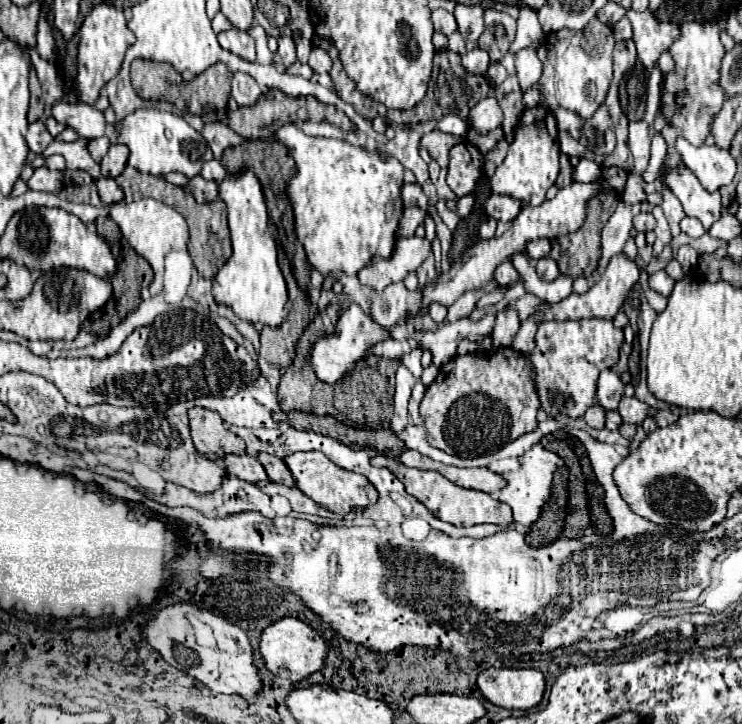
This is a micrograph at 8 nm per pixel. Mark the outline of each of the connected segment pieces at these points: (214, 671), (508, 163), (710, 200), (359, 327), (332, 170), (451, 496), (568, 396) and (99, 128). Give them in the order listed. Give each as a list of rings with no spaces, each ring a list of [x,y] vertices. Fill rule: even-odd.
[[[178,603],[172,607],[162,609],[152,621],[146,625],[146,637],[148,643],[168,661],[172,667],[192,675],[200,683],[204,683],[208,689],[214,693],[224,693],[224,695],[240,695],[248,703],[256,703],[258,693],[262,691],[262,679],[258,677],[258,667],[254,665],[254,655],[252,655],[252,645],[244,629],[238,625],[232,625],[224,617],[212,615],[206,609],[194,609],[190,603]],[[194,619],[208,623],[214,631],[216,647],[202,647],[196,641],[196,631],[194,631]]]
[[[546,107],[526,109],[520,117],[516,135],[508,147],[506,159],[502,161],[502,165],[496,167],[494,175],[490,177],[492,193],[512,195],[522,203],[540,205],[546,197],[546,191],[556,183],[558,155],[560,155],[558,131],[556,131],[556,119],[552,117],[552,111]]]
[[[690,169],[668,171],[666,181],[668,181],[670,191],[680,199],[684,213],[688,217],[700,219],[704,229],[710,229],[724,213],[722,203],[720,203],[720,193],[718,191],[708,193]]]
[[[352,303],[336,321],[336,333],[322,335],[312,345],[308,363],[320,381],[336,383],[346,371],[350,371],[354,367],[356,361],[364,359],[368,345],[374,345],[376,341],[382,341],[382,339],[388,339],[388,333],[384,333],[384,329],[380,329],[380,325],[376,325],[356,303]]]
[[[288,123],[274,135],[276,141],[284,143],[290,149],[290,155],[296,161],[296,173],[286,183],[286,193],[294,209],[296,219],[296,235],[298,241],[304,245],[304,251],[308,255],[308,263],[326,275],[356,275],[362,267],[372,265],[374,257],[390,259],[396,237],[398,237],[398,225],[402,217],[402,175],[404,167],[402,163],[386,153],[370,153],[364,147],[354,147],[348,141],[342,139],[326,139],[326,137],[310,137],[306,135],[298,125]]]
[[[374,455],[370,459],[370,463],[374,467],[386,467],[390,469],[400,481],[402,485],[406,487],[406,491],[410,495],[414,495],[422,505],[426,505],[426,509],[438,517],[440,521],[448,521],[456,527],[472,527],[472,525],[478,525],[478,523],[494,523],[494,525],[500,525],[500,527],[506,527],[512,523],[512,511],[508,509],[508,505],[500,503],[498,499],[490,497],[488,493],[482,493],[482,491],[474,491],[474,489],[464,489],[464,487],[458,487],[454,485],[452,481],[444,479],[440,473],[436,471],[420,471],[420,469],[410,469],[406,465],[402,465],[398,459],[392,459],[392,457],[384,457],[384,455]]]
[[[584,319],[584,321],[544,321],[536,333],[536,349],[530,355],[534,369],[536,369],[536,391],[542,403],[542,409],[552,415],[566,415],[566,417],[582,417],[586,409],[594,403],[596,393],[596,379],[600,371],[618,363],[618,351],[624,343],[624,335],[620,329],[614,329],[612,321],[604,319]]]
[[[58,101],[52,105],[52,117],[58,123],[64,123],[72,129],[76,129],[76,133],[82,139],[94,139],[94,137],[102,137],[104,135],[104,115],[90,107],[90,105],[70,105],[64,101]]]

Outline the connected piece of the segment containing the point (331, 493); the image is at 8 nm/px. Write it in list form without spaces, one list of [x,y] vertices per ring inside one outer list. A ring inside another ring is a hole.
[[[298,451],[298,453],[284,457],[284,463],[288,465],[288,469],[296,481],[296,487],[304,495],[314,499],[318,505],[322,505],[334,513],[344,515],[344,513],[352,511],[354,507],[368,507],[368,505],[376,503],[376,489],[364,475],[358,475],[358,473],[352,473],[352,471],[346,471],[346,469],[334,465],[322,451]]]

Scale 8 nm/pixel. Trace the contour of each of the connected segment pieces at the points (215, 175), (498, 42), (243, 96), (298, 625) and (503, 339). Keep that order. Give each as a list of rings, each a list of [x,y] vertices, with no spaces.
[[[210,159],[210,161],[204,163],[200,175],[202,175],[204,179],[212,179],[212,181],[220,183],[220,181],[226,177],[226,173],[228,173],[228,171],[222,167],[222,163],[220,163],[218,159]]]
[[[486,9],[484,21],[486,31],[480,37],[478,47],[490,55],[490,63],[498,63],[508,53],[508,47],[516,37],[516,21],[508,13],[496,9]]]
[[[234,73],[232,75],[232,97],[240,107],[248,107],[256,103],[256,97],[260,95],[258,83],[248,73]]]
[[[284,617],[284,619],[268,625],[262,631],[260,653],[262,653],[270,673],[274,673],[280,679],[288,679],[290,683],[300,683],[302,679],[310,677],[312,673],[324,669],[328,647],[326,647],[326,641],[312,627],[308,627],[300,619]]]
[[[514,309],[500,311],[496,315],[496,325],[494,325],[494,331],[492,331],[494,349],[510,347],[514,335],[518,333],[518,327],[520,327],[520,319],[518,319],[518,313]]]

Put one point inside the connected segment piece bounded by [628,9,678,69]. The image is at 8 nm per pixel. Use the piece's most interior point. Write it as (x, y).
(651, 37)

